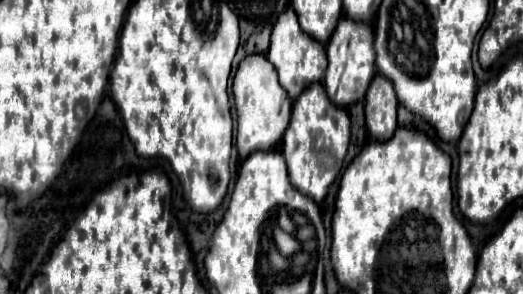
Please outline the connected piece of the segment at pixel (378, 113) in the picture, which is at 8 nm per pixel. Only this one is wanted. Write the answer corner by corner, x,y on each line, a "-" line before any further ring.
376,74
366,92
366,126
374,140
388,140
396,130
396,90
388,78

